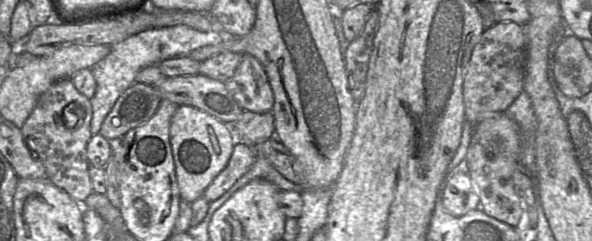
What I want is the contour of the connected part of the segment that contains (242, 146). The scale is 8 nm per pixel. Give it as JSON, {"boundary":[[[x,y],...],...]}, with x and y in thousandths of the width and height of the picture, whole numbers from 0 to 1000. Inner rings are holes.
{"boundary":[[[399,589],[390,651],[377,705],[345,793],[353,838],[373,817],[427,685],[434,639],[424,598]]]}

